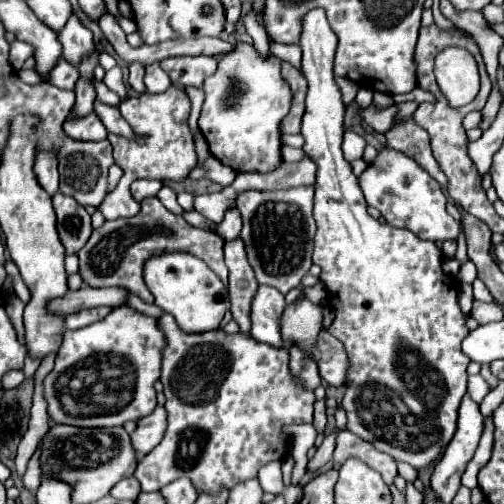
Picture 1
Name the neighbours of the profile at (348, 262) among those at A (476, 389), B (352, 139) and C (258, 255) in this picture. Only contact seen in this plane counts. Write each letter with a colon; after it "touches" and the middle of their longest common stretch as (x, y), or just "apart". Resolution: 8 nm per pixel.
A: touches (466, 384)
B: touches (342, 149)
C: touches (315, 224)

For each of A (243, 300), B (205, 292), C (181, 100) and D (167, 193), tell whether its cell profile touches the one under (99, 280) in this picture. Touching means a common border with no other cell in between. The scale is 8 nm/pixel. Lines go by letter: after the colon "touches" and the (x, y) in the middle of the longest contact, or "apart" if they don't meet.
A: touches (225, 263)
B: touches (172, 251)
C: touches (129, 216)
D: touches (167, 208)

